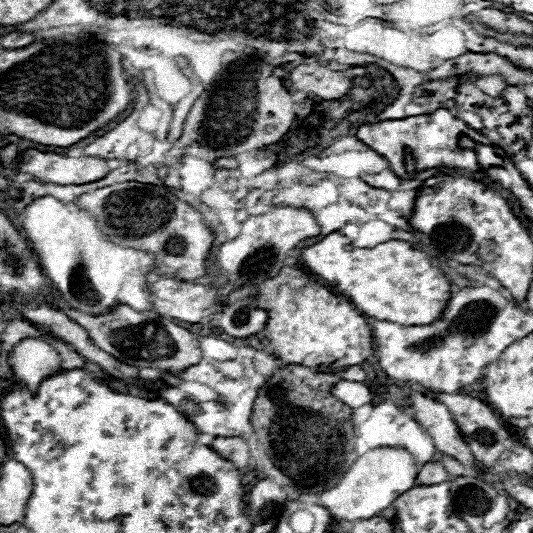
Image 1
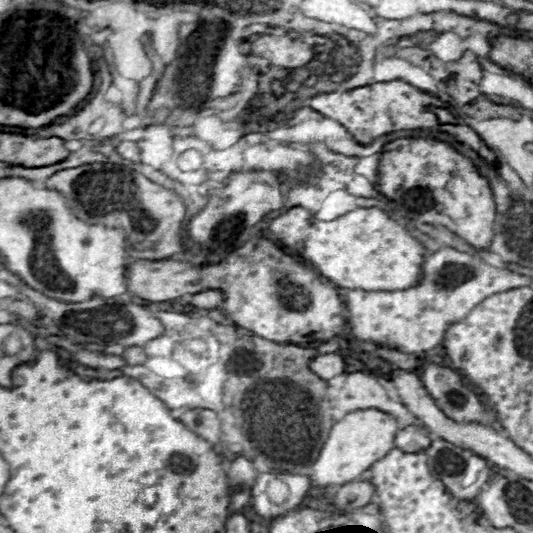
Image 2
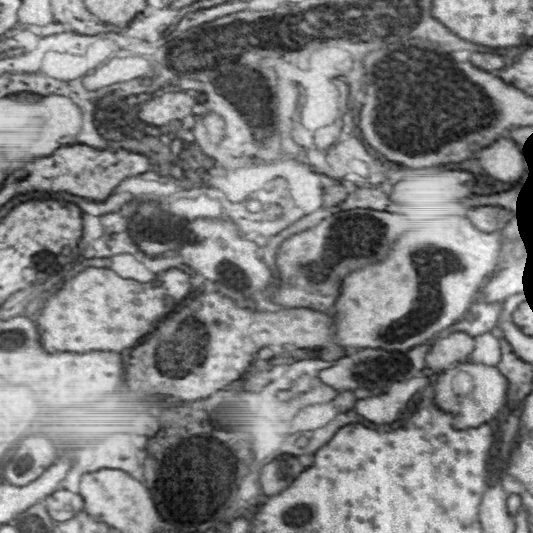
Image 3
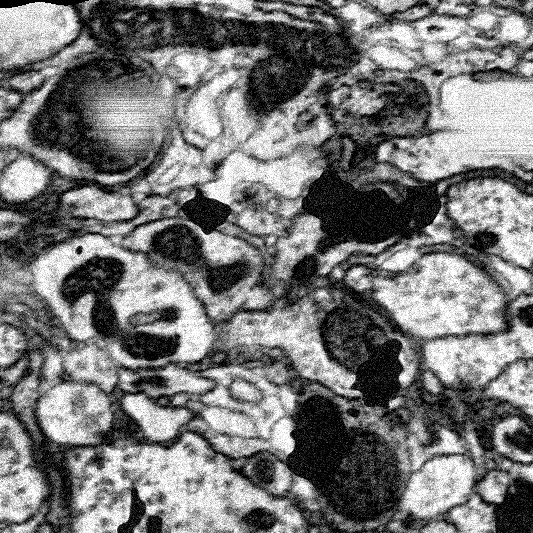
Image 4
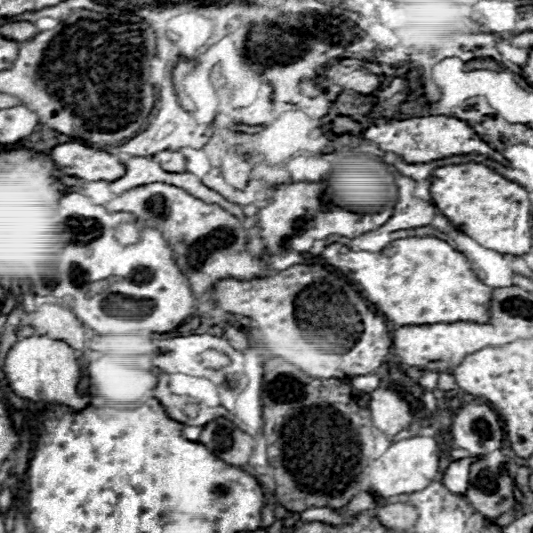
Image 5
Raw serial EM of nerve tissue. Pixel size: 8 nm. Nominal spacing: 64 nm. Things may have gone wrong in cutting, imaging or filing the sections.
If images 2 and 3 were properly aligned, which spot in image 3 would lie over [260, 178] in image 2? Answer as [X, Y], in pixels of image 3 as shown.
[206, 234]

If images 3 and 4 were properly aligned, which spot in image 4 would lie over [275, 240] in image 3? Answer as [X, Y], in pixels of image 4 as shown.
[253, 242]

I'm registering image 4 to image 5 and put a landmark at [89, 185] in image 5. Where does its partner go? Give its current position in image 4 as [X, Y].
[109, 226]

